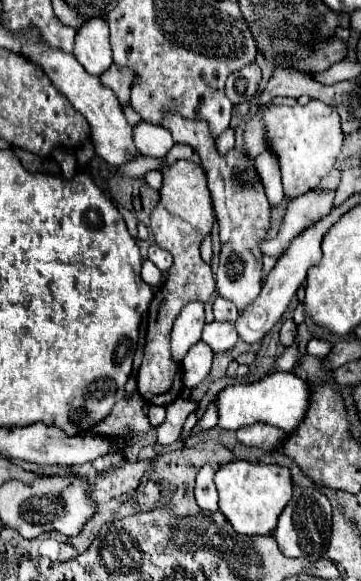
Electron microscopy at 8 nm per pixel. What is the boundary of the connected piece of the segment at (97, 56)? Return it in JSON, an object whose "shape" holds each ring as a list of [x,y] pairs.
{"shape":[[[89,19],[75,37],[73,57],[83,65],[89,75],[99,77],[111,67],[111,47],[109,47],[109,27],[103,19]]]}

